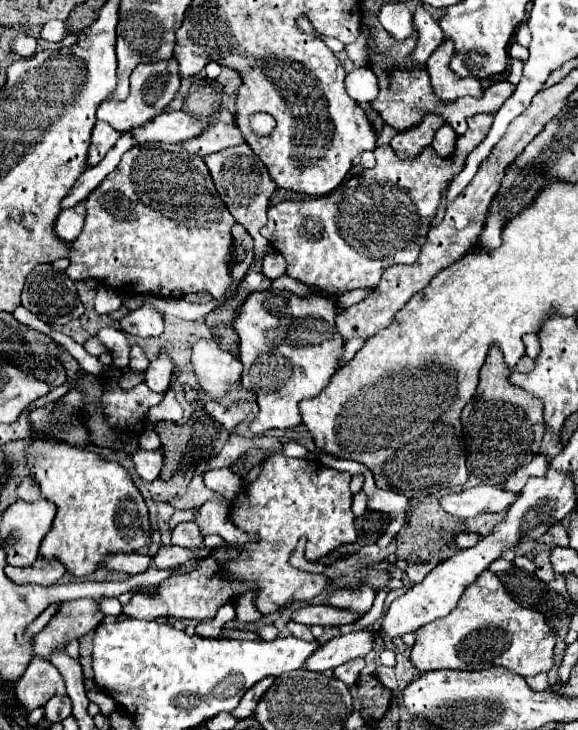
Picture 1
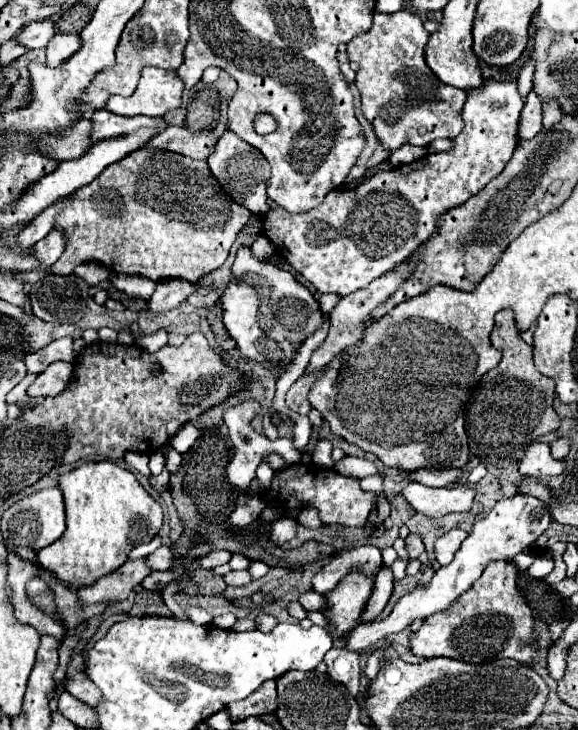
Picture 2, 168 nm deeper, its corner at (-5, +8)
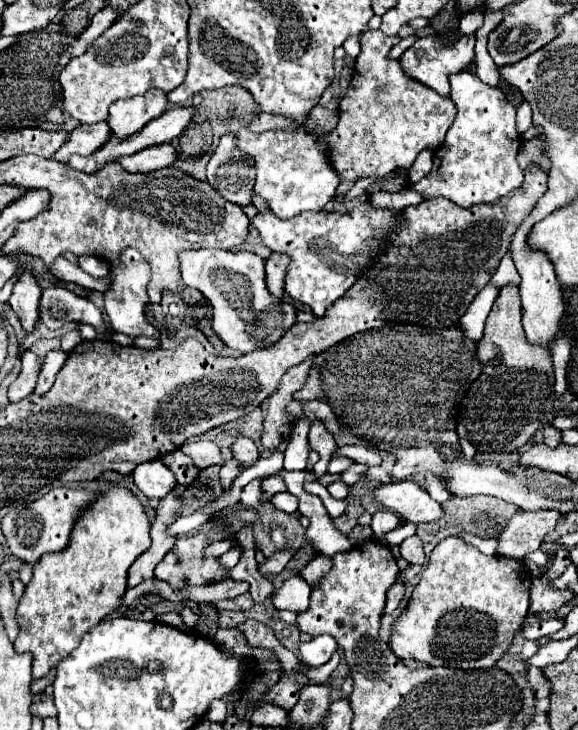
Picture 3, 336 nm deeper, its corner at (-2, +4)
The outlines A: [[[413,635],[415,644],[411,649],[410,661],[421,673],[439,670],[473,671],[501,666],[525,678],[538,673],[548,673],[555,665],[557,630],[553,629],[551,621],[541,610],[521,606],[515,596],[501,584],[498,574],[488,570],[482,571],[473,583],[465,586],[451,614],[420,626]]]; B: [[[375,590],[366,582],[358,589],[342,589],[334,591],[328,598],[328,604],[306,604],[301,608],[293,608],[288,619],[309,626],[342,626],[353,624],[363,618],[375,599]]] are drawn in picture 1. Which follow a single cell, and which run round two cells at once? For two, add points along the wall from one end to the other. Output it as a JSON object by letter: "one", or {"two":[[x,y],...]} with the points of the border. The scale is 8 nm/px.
{"A":"one","B":{"two":[[328,604],[351,610],[358,617]]}}

